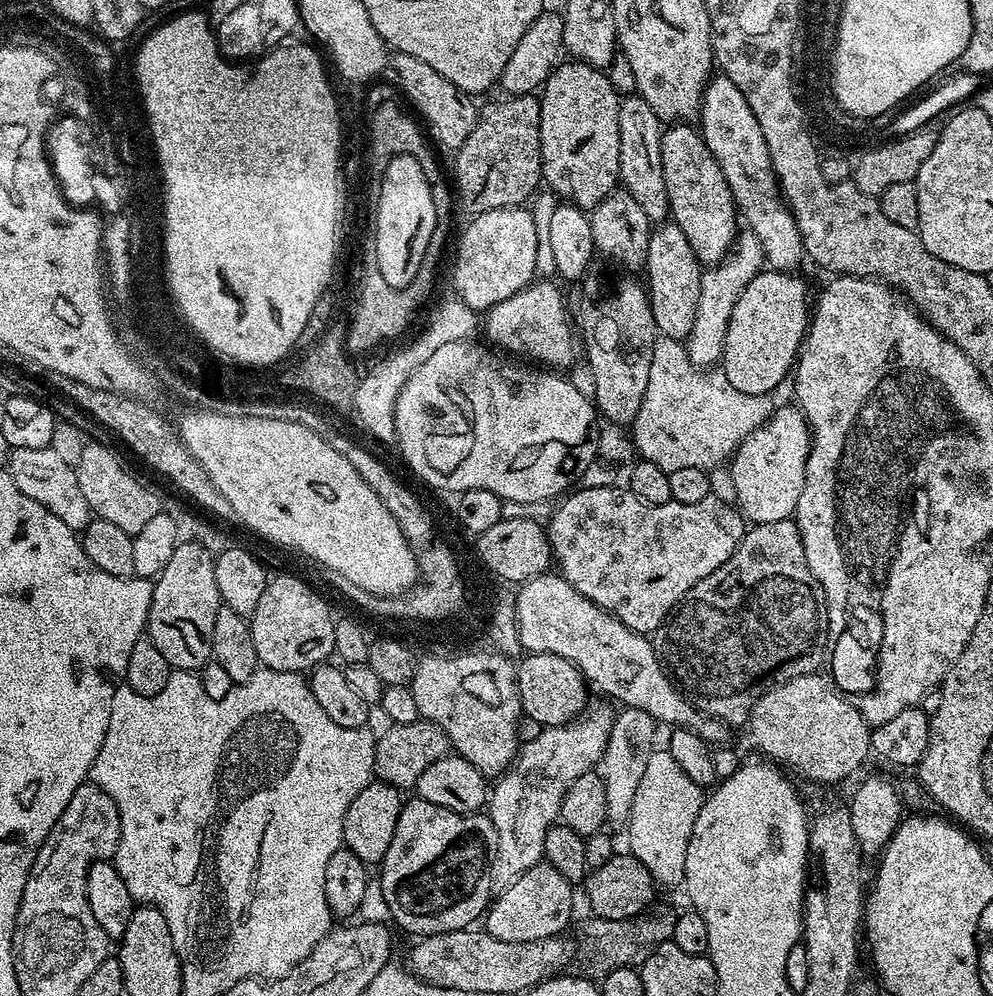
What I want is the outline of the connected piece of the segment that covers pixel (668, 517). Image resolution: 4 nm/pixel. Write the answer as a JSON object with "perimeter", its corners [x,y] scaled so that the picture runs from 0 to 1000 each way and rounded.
{"perimeter":[[[631,488],[583,490],[573,493],[559,507],[560,515],[550,526],[563,577],[572,582],[582,596],[594,600],[594,604],[610,611],[615,618],[621,618],[639,635],[660,636],[700,586],[719,576],[719,572],[736,560],[751,533],[748,517],[736,505],[724,502],[721,496],[698,506],[678,501],[671,506],[652,506]]]}

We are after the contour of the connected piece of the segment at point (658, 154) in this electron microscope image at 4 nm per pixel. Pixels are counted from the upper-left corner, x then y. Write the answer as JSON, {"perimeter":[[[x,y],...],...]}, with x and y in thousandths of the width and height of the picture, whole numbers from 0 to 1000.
{"perimeter":[[[644,94],[627,97],[622,110],[624,136],[624,185],[627,192],[636,196],[638,203],[651,211],[654,222],[669,223],[674,220],[671,179],[667,179],[667,122],[659,110]]]}

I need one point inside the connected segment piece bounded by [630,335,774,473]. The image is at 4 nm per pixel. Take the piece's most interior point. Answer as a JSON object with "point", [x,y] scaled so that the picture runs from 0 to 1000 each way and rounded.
{"point":[696,418]}

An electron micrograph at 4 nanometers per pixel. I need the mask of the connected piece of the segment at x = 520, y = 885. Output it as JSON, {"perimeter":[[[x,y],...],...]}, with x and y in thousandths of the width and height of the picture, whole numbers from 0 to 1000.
{"perimeter":[[[551,865],[539,867],[537,871],[530,873],[530,878],[526,878],[526,882],[522,882],[522,886],[518,886],[518,890],[503,897],[492,907],[485,924],[486,931],[497,942],[506,942],[506,946],[542,946],[555,940],[564,940],[567,932],[576,924],[576,894],[577,889],[572,887],[559,869]]]}

